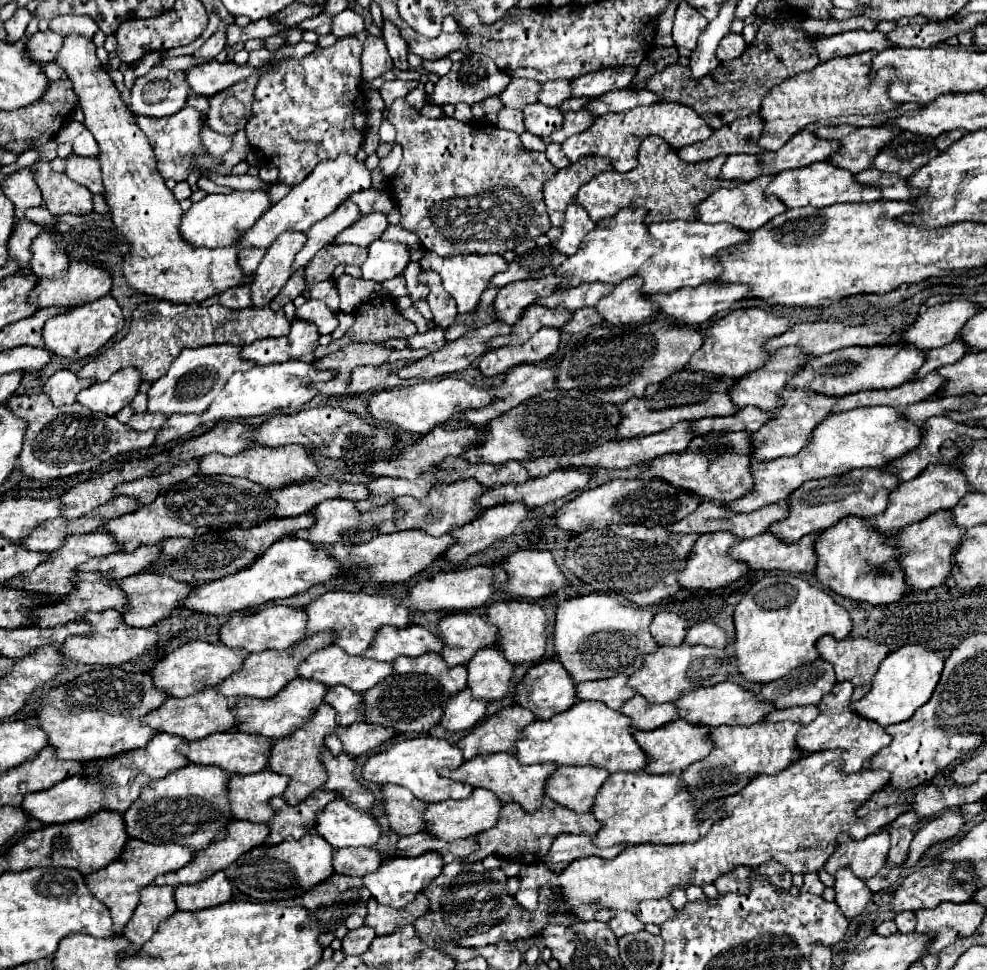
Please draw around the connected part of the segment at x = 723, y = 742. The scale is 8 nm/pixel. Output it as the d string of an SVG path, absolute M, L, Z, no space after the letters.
M766 720L756 722L752 726L718 726L710 730L710 736L714 740L712 752L692 764L692 768L686 768L682 772L684 784L696 792L696 800L700 804L718 800L730 794L740 792L752 778L760 774L776 774L788 768L796 756L800 756L800 748L796 742L796 736L800 732L802 724L798 722L776 722L770 724Z

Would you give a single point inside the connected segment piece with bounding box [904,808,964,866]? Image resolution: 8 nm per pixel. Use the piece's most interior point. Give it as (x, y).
(948, 824)

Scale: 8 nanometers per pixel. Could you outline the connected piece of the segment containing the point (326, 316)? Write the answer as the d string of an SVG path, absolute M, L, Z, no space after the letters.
M308 300L304 306L296 308L296 318L316 324L320 334L330 334L338 326L338 320L334 318L332 310L320 300Z

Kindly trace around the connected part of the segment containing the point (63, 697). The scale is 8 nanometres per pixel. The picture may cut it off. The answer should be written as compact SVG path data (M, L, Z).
M114 666L114 668L86 672L76 680L50 690L50 694L44 696L44 704L38 714L38 720L40 720L38 724L48 732L50 746L56 748L56 754L62 760L86 762L86 760L98 760L98 758L112 758L136 748L144 748L150 742L150 738L156 732L142 718L148 712L160 708L166 700L168 700L168 694L154 686L154 680L150 674L124 672L122 668Z

